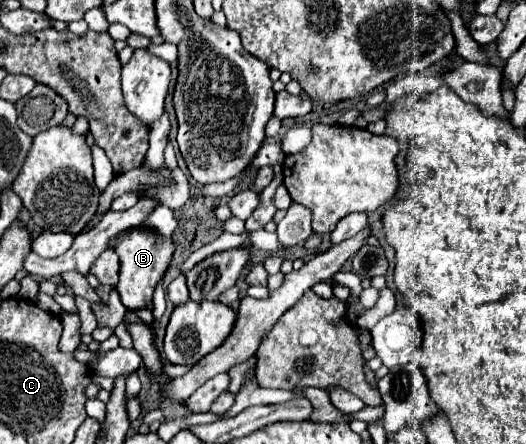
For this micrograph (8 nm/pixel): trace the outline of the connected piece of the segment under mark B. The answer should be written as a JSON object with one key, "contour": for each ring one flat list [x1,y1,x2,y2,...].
{"contour":[[127,229,121,233,121,239,115,247,119,259,121,259,121,271,119,271,119,283,117,283,117,293,121,295,123,305,129,311,139,311,145,307,151,307,153,303,153,293,157,283,163,279,169,261,173,257,173,241,171,239,159,239,153,231,149,229]]}

